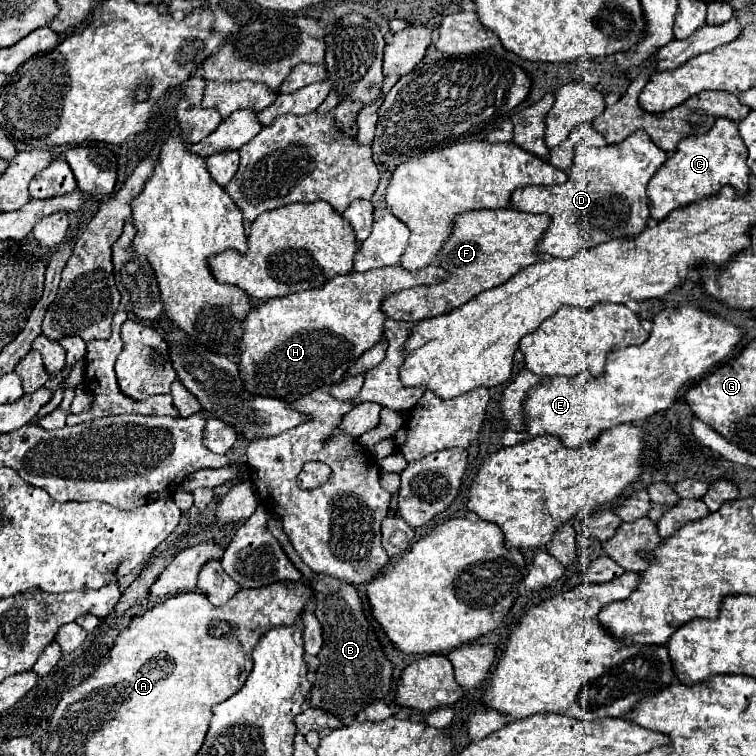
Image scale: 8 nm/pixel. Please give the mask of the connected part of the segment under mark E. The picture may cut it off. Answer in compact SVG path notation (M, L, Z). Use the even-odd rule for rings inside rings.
M694 304L678 310L662 310L652 320L650 338L644 344L608 354L602 376L556 376L532 386L522 402L526 440L552 434L564 446L576 448L596 438L608 426L638 422L666 410L684 384L706 376L730 358L742 334L740 328Z

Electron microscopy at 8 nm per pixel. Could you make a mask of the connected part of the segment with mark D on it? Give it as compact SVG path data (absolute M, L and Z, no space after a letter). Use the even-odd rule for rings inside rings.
M634 132L624 142L604 148L580 150L578 146L564 184L518 188L510 194L510 204L520 212L550 216L550 226L536 246L538 254L570 258L582 246L594 248L610 238L630 238L646 228L650 218L648 202L644 200L646 184L664 162L666 152L652 146L652 140L644 132Z

